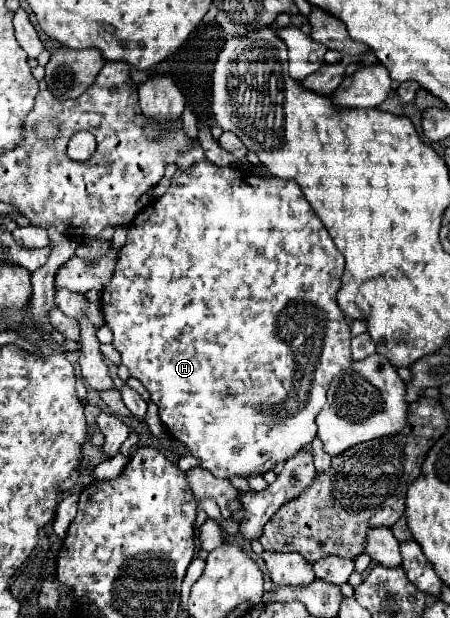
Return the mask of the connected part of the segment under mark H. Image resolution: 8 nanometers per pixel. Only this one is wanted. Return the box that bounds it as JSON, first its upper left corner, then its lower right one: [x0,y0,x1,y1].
[102,160,352,478]

